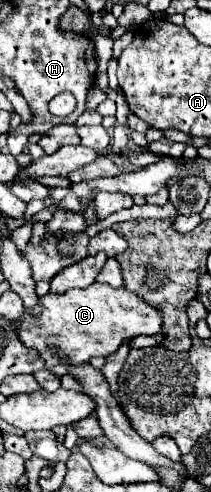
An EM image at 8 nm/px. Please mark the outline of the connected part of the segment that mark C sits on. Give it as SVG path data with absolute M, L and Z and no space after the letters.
M91 284L79 290L67 290L65 294L47 294L41 298L43 312L39 318L31 318L27 312L17 322L17 336L29 348L35 348L47 362L47 368L59 360L55 354L67 356L69 362L89 362L95 356L109 356L121 344L139 334L155 334L161 330L163 314L153 304L147 304L141 296L125 290L111 288L107 284Z

